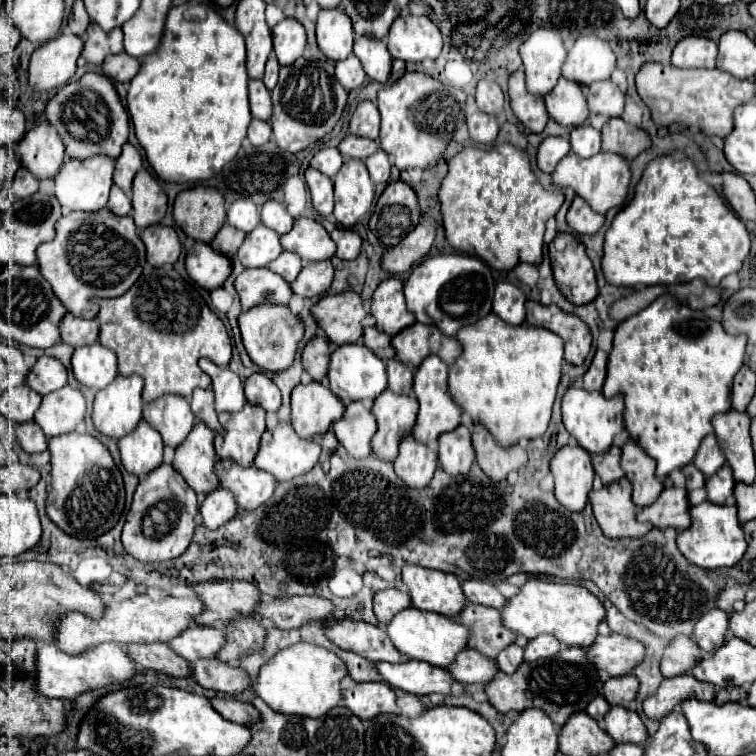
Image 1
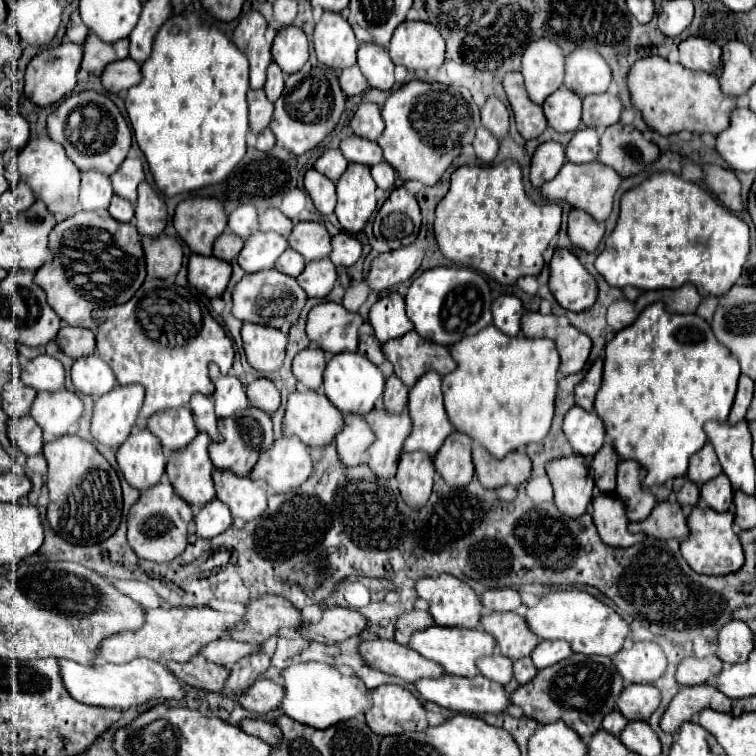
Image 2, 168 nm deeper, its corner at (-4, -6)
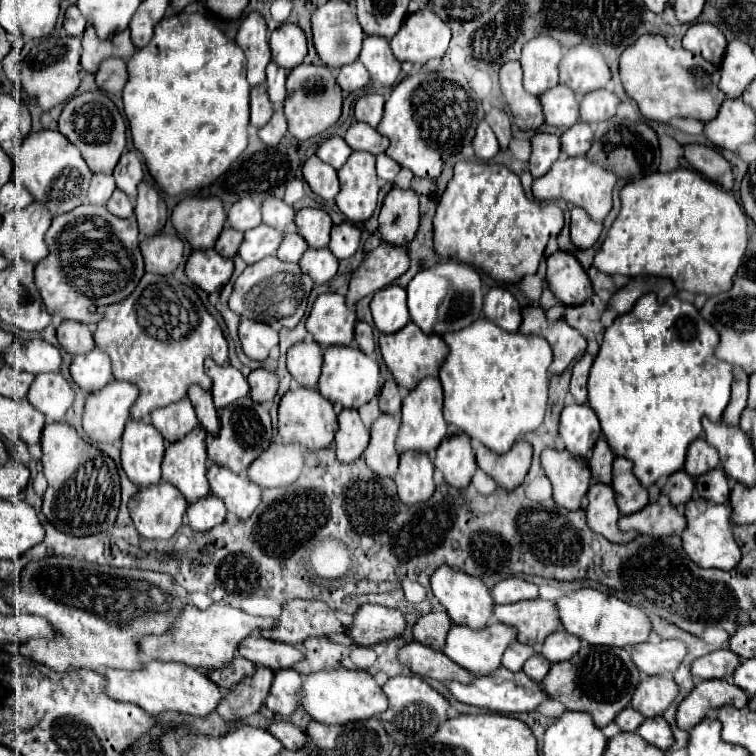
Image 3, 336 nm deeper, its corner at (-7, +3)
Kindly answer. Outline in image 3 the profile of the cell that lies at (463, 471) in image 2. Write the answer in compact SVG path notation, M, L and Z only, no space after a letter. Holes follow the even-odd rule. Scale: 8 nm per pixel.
M461 432L445 438L437 448L433 464L443 472L447 484L455 488L465 488L477 470L469 436Z

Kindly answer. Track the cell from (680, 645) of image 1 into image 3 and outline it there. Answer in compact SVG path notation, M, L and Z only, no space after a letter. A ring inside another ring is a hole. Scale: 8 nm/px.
M715 650L703 658L697 658L691 664L691 674L699 680L709 680L709 678L729 680L737 664L739 664L739 656L735 656L731 650Z

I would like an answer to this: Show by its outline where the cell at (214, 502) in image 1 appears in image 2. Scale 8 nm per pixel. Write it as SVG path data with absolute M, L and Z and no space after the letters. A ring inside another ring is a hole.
M212 499L208 505L204 505L198 511L198 515L194 517L194 525L196 525L198 537L210 539L224 533L232 525L232 515L228 507L224 507L224 503L220 503L218 499Z

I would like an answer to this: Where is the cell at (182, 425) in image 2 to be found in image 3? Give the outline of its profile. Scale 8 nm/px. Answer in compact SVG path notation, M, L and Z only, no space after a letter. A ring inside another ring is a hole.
M189 398L153 410L151 422L167 442L177 442L179 438L185 438L185 434L199 426L199 420Z

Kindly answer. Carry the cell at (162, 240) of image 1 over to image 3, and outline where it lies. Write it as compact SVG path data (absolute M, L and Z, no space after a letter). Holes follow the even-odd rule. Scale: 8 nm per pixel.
M155 234L141 240L145 270L153 274L171 274L183 258L183 240L175 234Z

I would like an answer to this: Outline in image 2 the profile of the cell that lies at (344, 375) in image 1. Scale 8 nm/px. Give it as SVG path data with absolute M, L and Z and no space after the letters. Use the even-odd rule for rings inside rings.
M338 353L328 361L324 371L324 393L342 413L366 415L382 397L384 383L386 381L382 377L382 371L360 353Z

